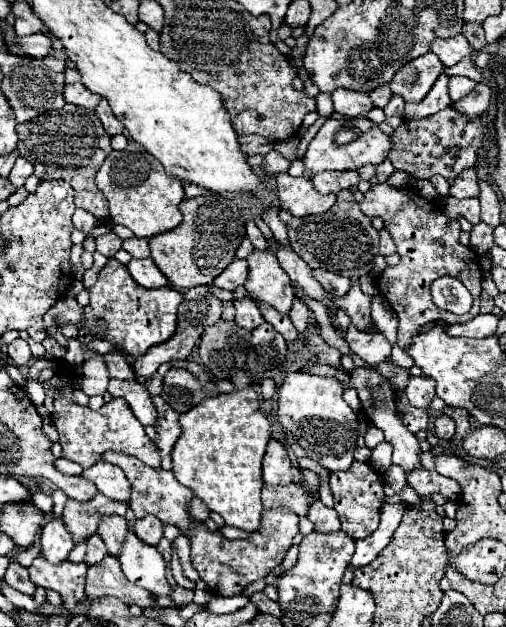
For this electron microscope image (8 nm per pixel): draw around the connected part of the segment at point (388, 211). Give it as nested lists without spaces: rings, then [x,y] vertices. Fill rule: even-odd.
[[[380,183],[380,185],[374,185],[368,193],[364,193],[364,199],[360,203],[360,209],[364,215],[368,217],[380,217],[384,219],[384,229],[390,231],[396,247],[398,247],[398,255],[400,255],[400,263],[396,267],[386,267],[384,273],[378,277],[378,291],[384,299],[388,299],[390,307],[394,309],[394,313],[398,315],[400,319],[400,325],[398,325],[398,345],[400,349],[406,349],[406,345],[410,345],[412,337],[420,333],[420,327],[430,323],[430,321],[446,321],[446,323],[466,323],[470,321],[472,317],[478,315],[478,305],[480,305],[480,281],[482,281],[482,269],[478,265],[478,255],[470,249],[470,247],[464,247],[460,241],[458,241],[458,235],[460,235],[460,223],[456,219],[450,219],[442,213],[440,207],[432,205],[430,201],[422,199],[416,191],[412,189],[406,189],[406,187],[390,187],[388,183]],[[444,275],[450,275],[458,281],[462,281],[466,285],[466,289],[472,293],[474,297],[474,303],[472,303],[472,309],[470,313],[466,315],[454,315],[454,313],[448,313],[448,311],[442,311],[440,307],[436,307],[432,303],[432,297],[430,297],[430,283],[438,277],[444,277]]]

